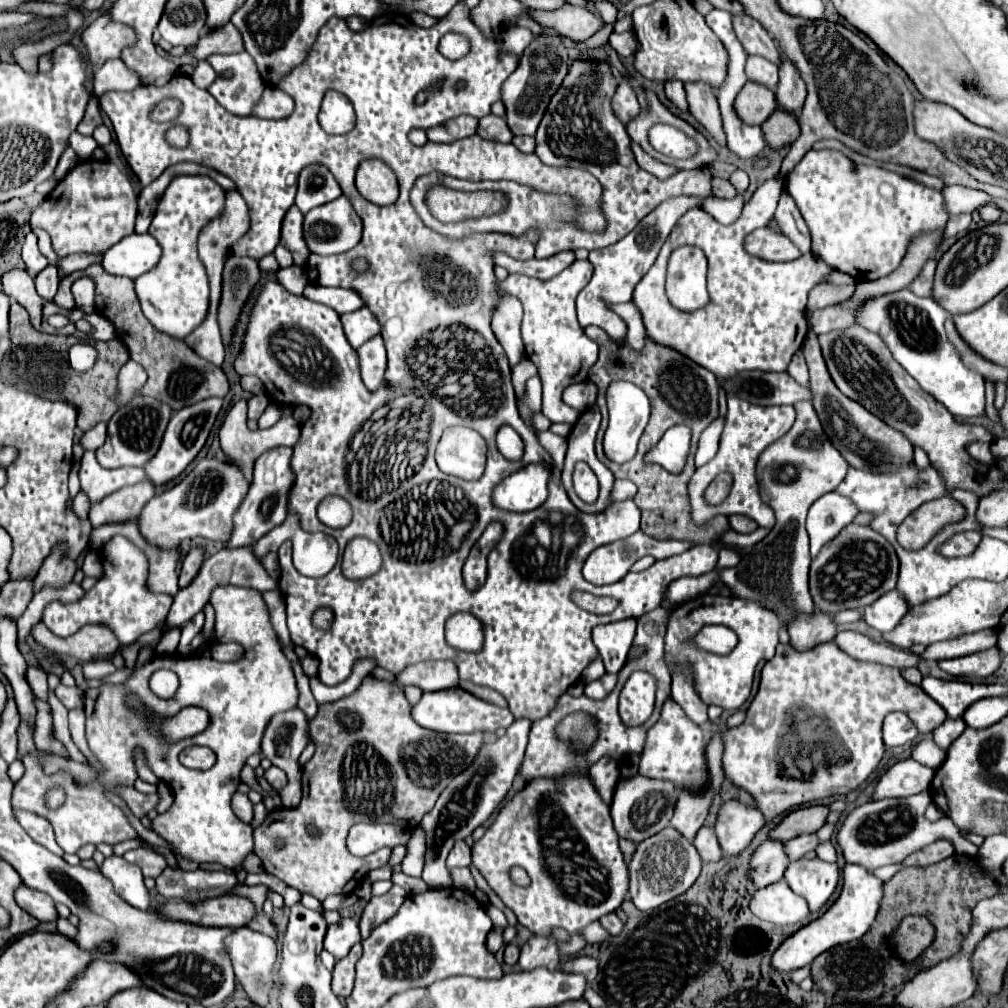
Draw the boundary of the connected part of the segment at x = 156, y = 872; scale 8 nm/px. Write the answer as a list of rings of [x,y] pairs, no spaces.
[[[136,848],[136,850],[130,850],[124,854],[124,858],[136,866],[142,868],[142,874],[148,876],[148,878],[158,878],[164,868],[166,868],[166,860],[152,852],[152,850],[146,850],[146,848]]]

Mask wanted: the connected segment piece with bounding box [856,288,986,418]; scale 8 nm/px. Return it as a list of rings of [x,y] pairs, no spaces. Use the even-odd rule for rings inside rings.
[[[908,288],[866,298],[856,308],[856,322],[876,332],[892,352],[894,360],[920,384],[924,392],[944,404],[950,414],[962,418],[984,416],[984,378],[968,370],[958,358],[956,348],[948,342],[944,332],[946,318],[948,312],[932,298],[914,296]]]

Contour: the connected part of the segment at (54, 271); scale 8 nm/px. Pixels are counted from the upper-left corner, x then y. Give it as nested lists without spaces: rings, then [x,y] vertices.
[[[46,266],[42,272],[36,274],[36,290],[44,300],[52,300],[56,290],[58,290],[58,268],[56,266]]]

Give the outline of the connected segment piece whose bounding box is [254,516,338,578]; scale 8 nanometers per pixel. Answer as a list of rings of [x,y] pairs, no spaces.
[[[288,516],[278,528],[274,528],[272,532],[268,532],[266,536],[262,536],[262,540],[256,542],[254,546],[254,552],[256,552],[256,560],[262,560],[268,552],[278,552],[280,544],[284,541],[292,541],[292,561],[295,568],[304,576],[310,576],[310,578],[318,578],[318,576],[324,576],[328,574],[334,564],[336,564],[336,554],[338,554],[338,544],[332,536],[328,534],[322,534],[322,532],[304,532],[302,528],[298,528],[298,520],[296,516]]]

